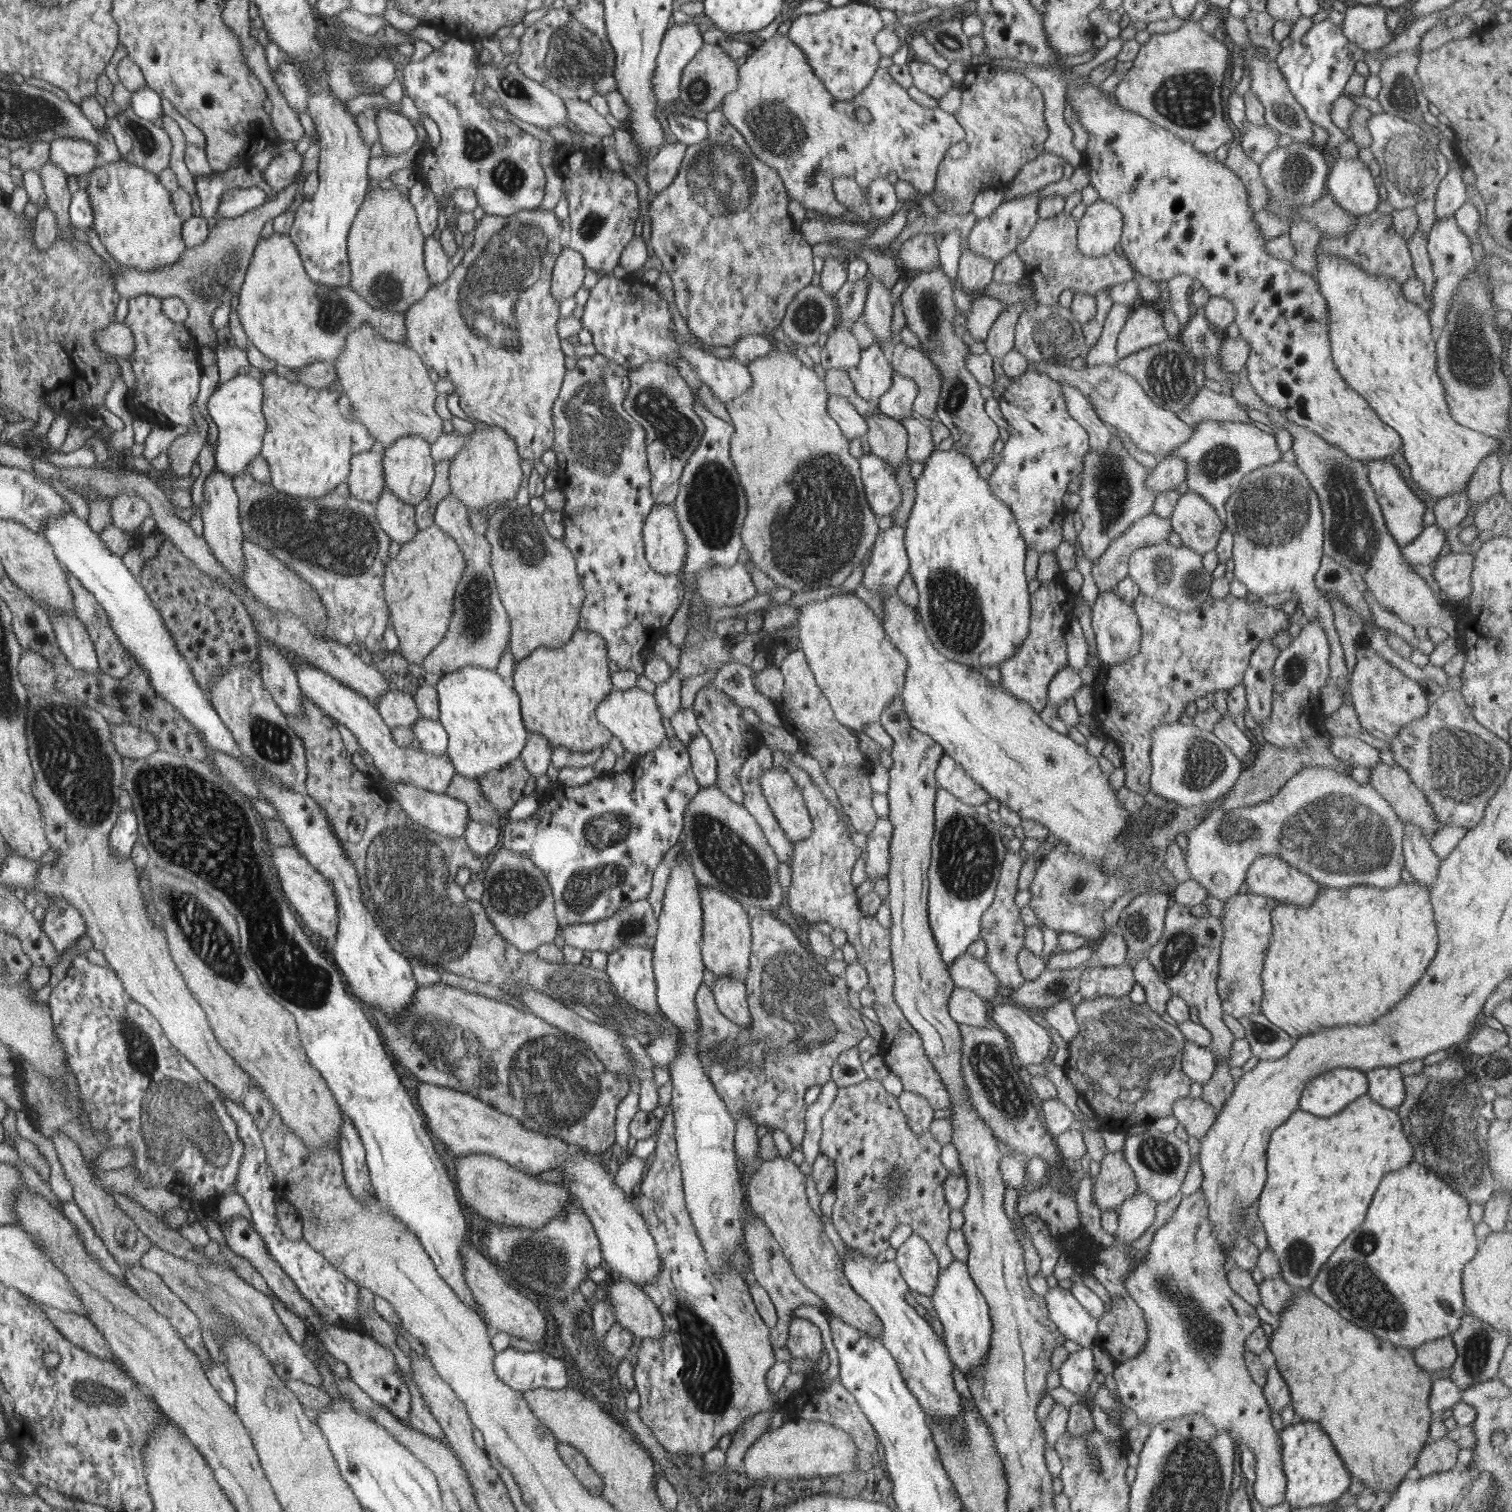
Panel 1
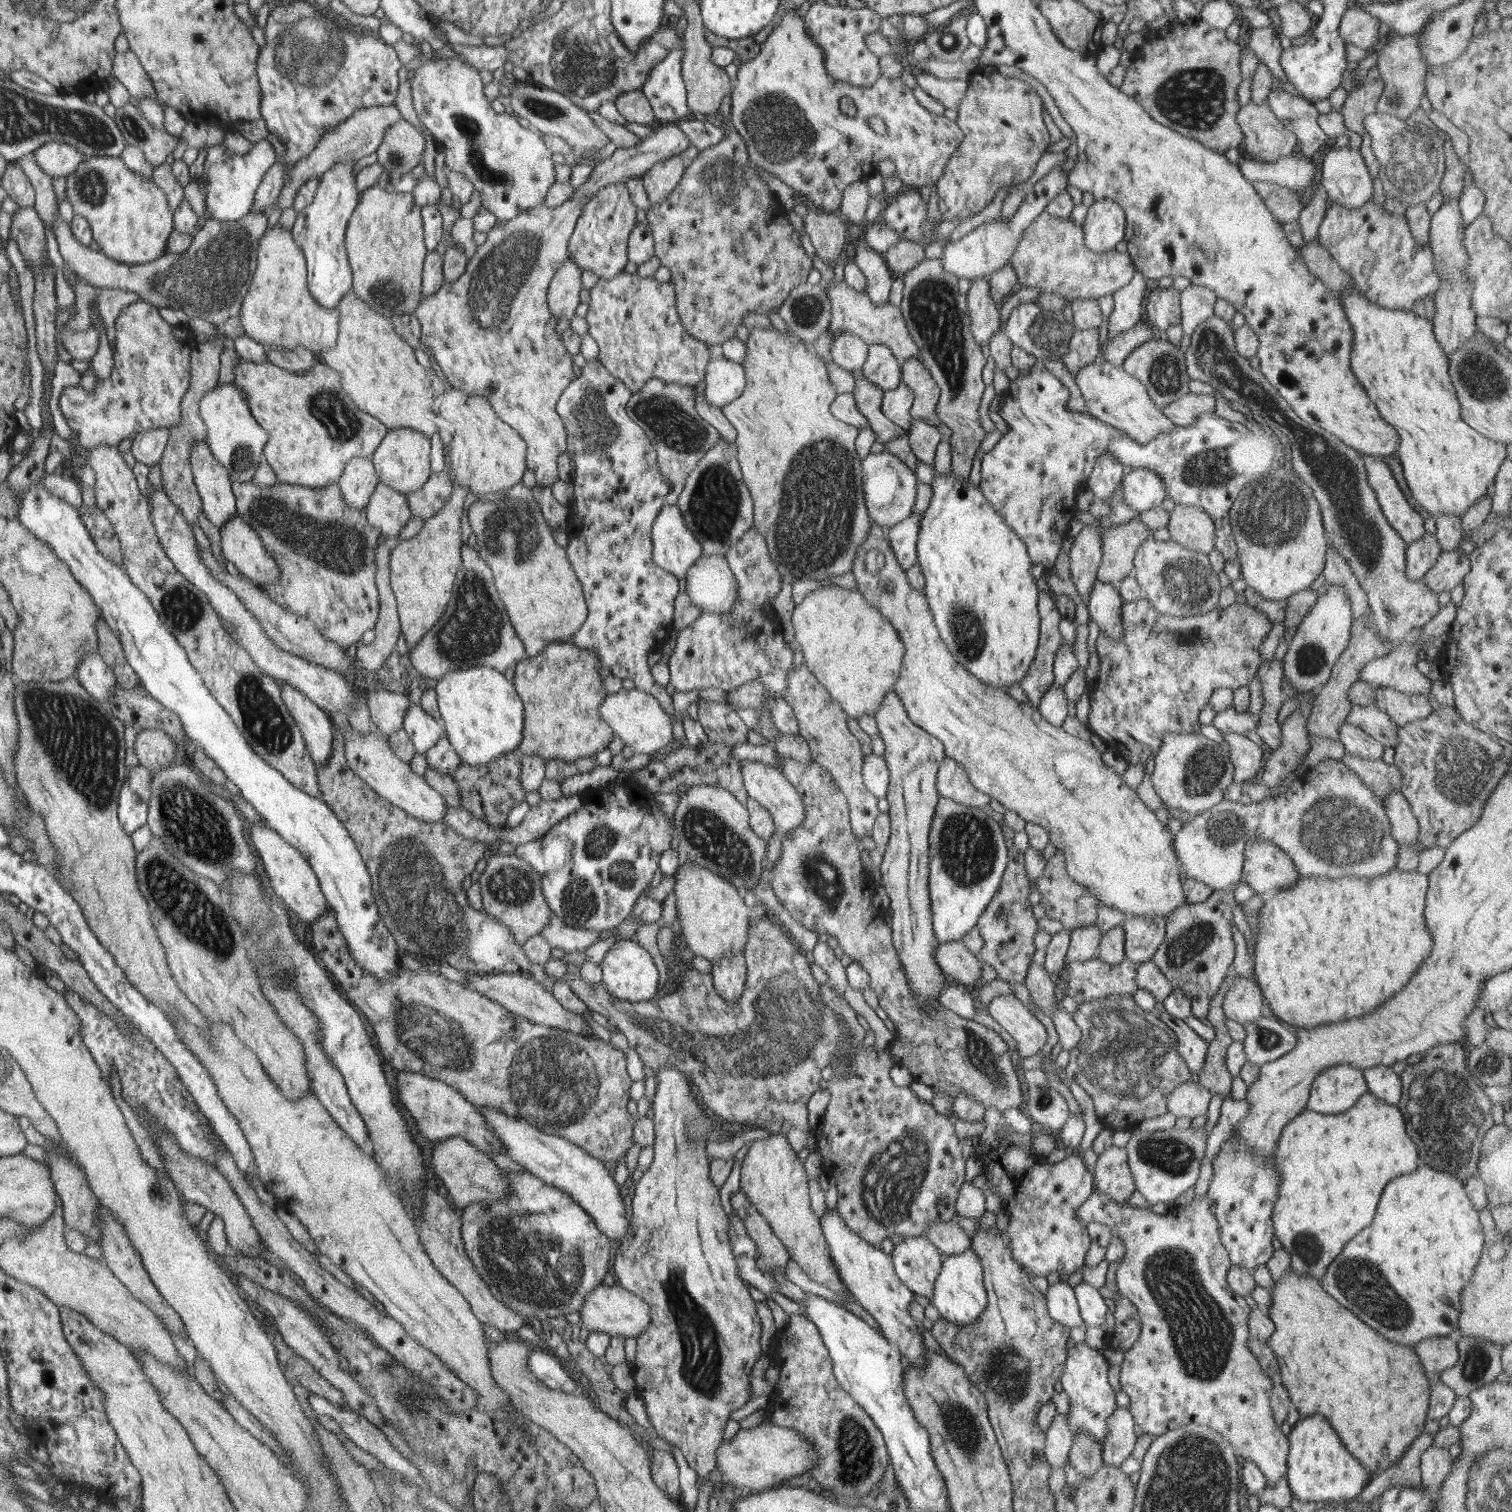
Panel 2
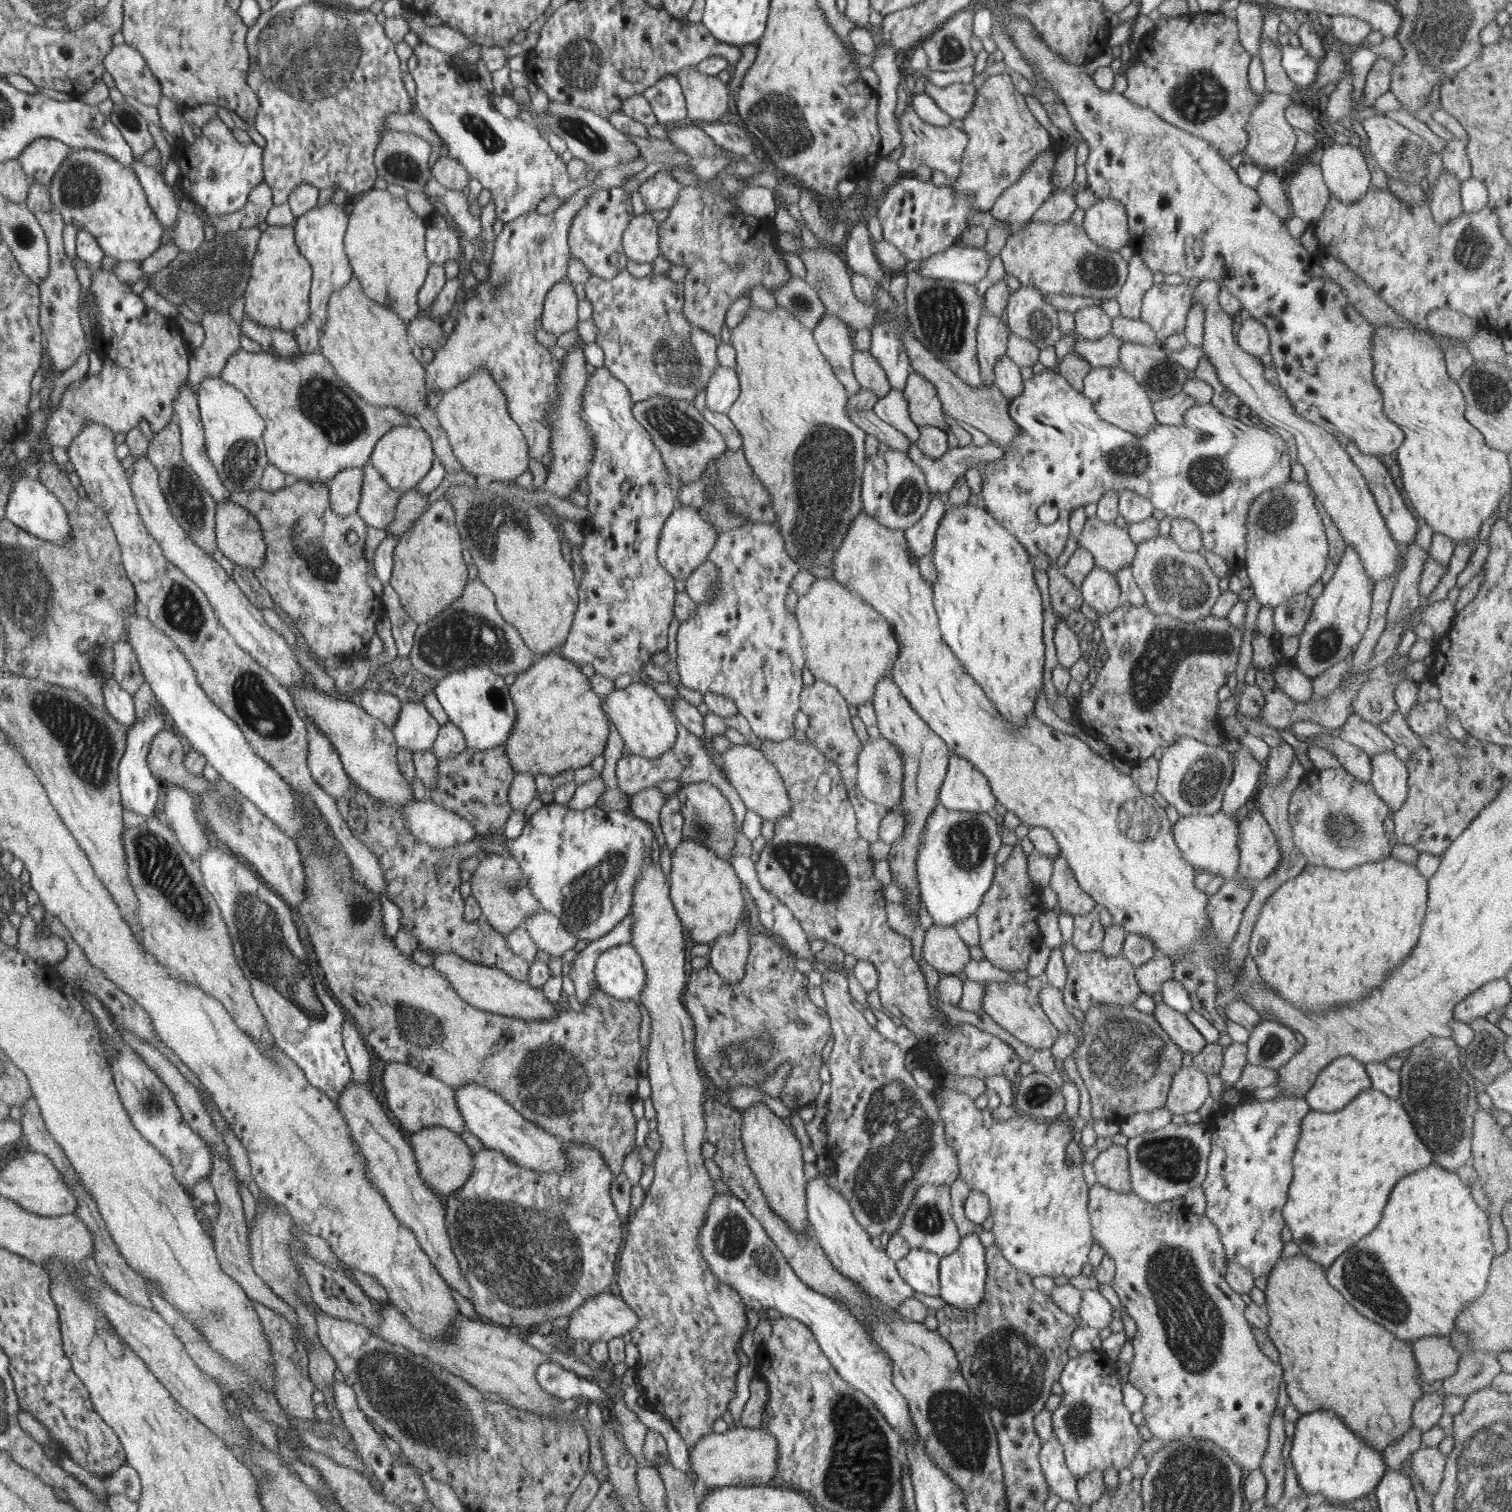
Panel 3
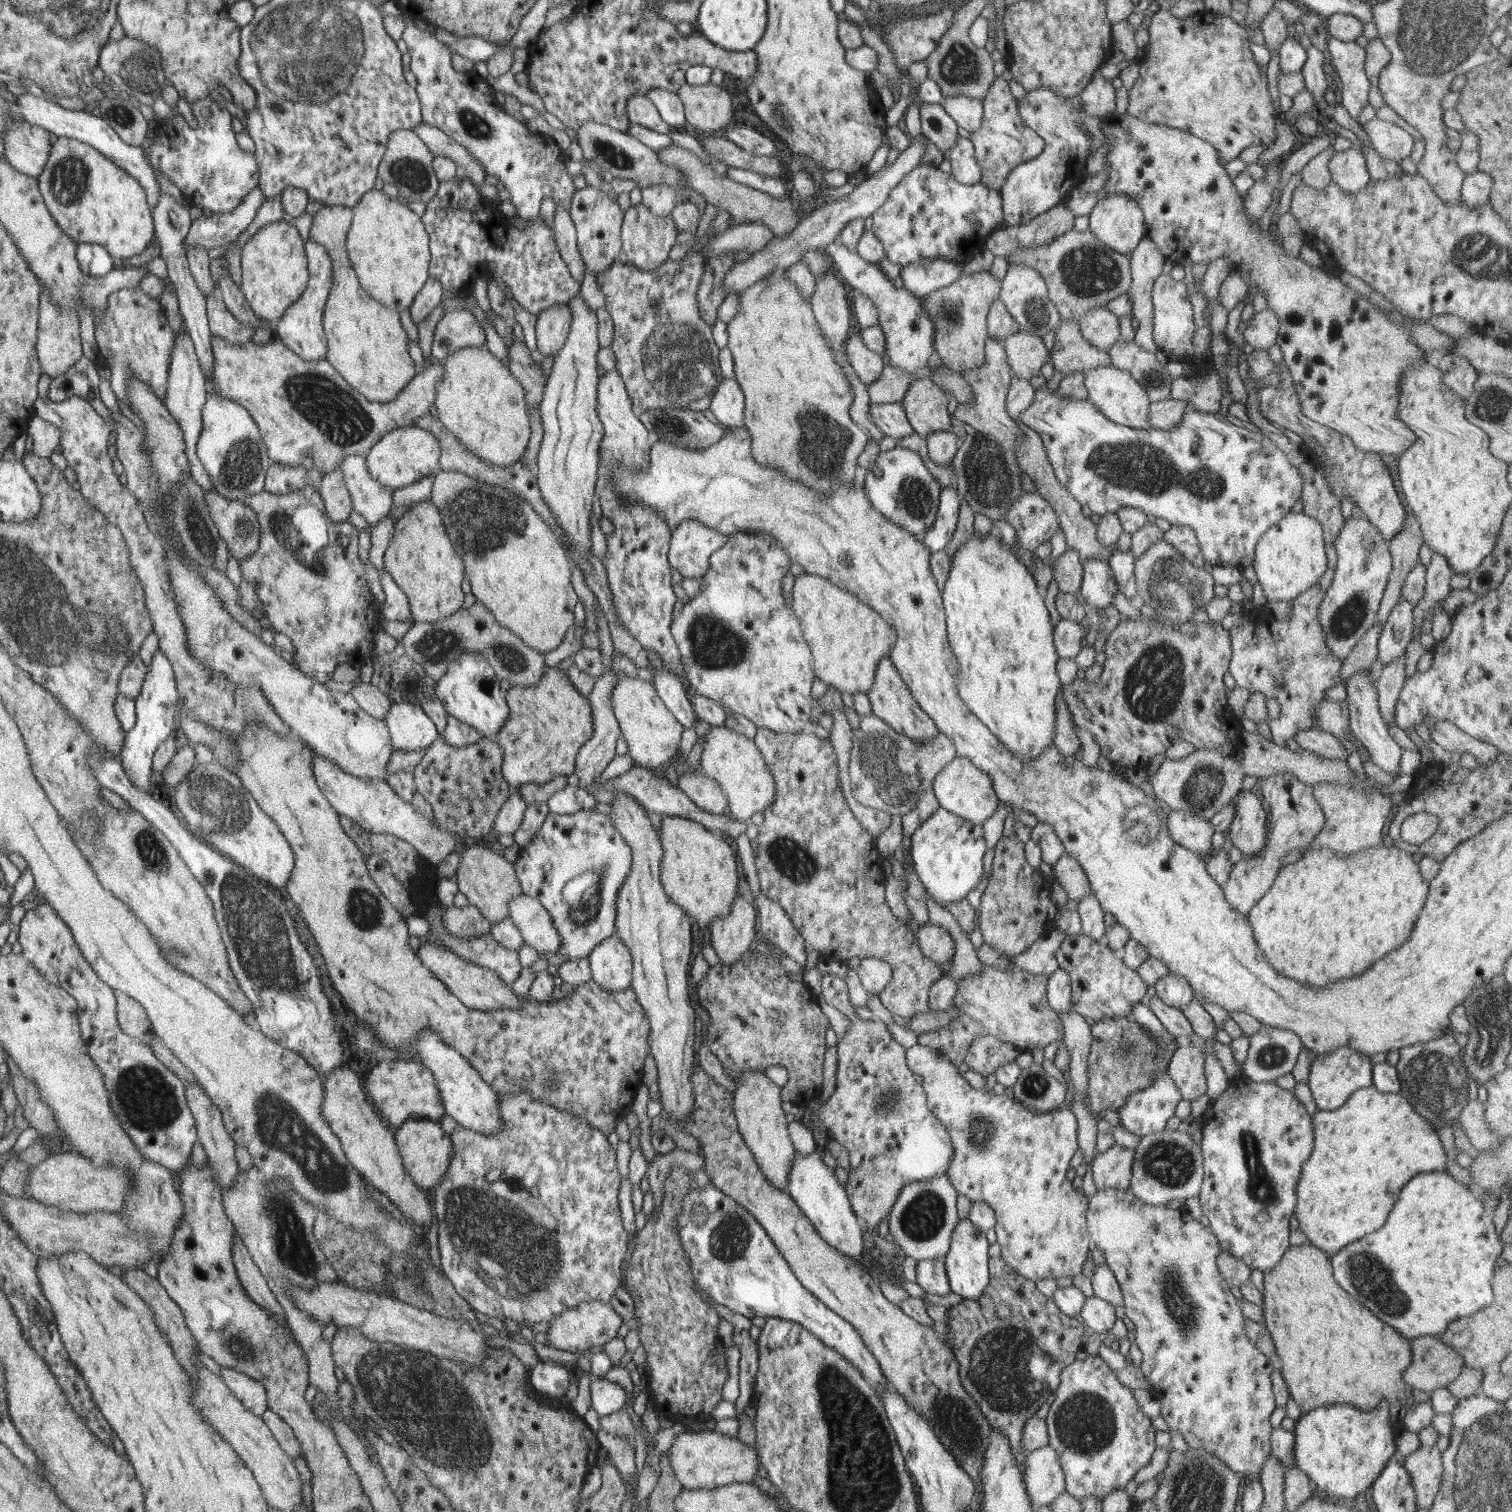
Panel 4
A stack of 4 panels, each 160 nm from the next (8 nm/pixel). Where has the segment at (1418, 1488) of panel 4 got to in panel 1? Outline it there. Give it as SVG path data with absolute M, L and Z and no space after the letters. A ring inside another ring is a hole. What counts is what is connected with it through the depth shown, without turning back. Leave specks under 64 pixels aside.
M1447 1437L1428 1441L1416 1456L1414 1468L1421 1477L1447 1471L1457 1464L1455 1455L1458 1450L1457 1444Z

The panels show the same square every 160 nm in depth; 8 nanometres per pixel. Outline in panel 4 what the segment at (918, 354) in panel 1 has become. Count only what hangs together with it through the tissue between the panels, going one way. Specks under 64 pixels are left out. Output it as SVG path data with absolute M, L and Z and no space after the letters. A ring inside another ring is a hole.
M928 376L912 380L900 400L909 426L921 437L951 429L955 421L947 415L947 402L947 394Z

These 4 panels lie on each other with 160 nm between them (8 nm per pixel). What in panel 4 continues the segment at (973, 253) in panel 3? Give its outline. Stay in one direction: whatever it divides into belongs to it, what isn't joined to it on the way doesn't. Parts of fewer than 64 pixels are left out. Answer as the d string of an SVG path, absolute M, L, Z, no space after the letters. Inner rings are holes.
M919 259L901 268L901 288L917 297L925 297L939 288L948 286L961 275L965 261L955 263L945 259Z

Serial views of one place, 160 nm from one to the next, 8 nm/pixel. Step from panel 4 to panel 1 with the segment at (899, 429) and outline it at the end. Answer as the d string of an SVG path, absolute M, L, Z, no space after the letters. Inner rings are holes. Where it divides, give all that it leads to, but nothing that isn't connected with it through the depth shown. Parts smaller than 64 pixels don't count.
M892 372L891 386L877 399L878 410L890 419L901 421L912 415L916 384L909 377Z

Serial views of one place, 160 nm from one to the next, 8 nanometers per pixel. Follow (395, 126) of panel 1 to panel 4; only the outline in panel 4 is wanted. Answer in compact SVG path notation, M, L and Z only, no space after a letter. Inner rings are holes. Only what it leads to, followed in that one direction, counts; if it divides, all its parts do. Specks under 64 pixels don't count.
M400 129L388 136L385 155L378 167L377 176L383 184L392 184L397 188L398 196L407 201L426 204L436 194L437 180L431 170L431 151L413 130Z

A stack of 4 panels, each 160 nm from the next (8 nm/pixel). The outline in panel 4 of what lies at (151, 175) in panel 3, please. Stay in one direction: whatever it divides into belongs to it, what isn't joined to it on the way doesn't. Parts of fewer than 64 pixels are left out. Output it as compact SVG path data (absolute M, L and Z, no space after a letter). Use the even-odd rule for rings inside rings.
M160 191L158 204L151 209L152 224L155 226L155 236L158 246L160 247L160 258L167 268L167 277L172 286L176 300L178 301L178 312L194 344L197 360L205 374L205 378L211 378L211 368L213 368L213 357L210 349L210 332L208 329L208 320L206 319L206 298L196 288L196 283L188 270L185 247L183 240L187 236L191 226L191 220L188 212L188 204L175 203L167 193ZM207 383L210 395L205 399L203 426L196 442L196 455L203 465L212 490L229 500L242 500L264 490L264 476L271 463L260 431L250 414L236 402L218 396Z

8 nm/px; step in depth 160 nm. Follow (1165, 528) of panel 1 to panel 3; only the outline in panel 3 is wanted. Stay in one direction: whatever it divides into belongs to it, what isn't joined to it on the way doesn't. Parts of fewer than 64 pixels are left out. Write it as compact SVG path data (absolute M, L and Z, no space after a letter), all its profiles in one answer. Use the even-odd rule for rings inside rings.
M1086 517L1076 544L1091 552L1095 567L1115 575L1121 567L1129 567L1134 557L1137 539L1128 535L1127 527L1117 527L1115 522L1103 522Z

